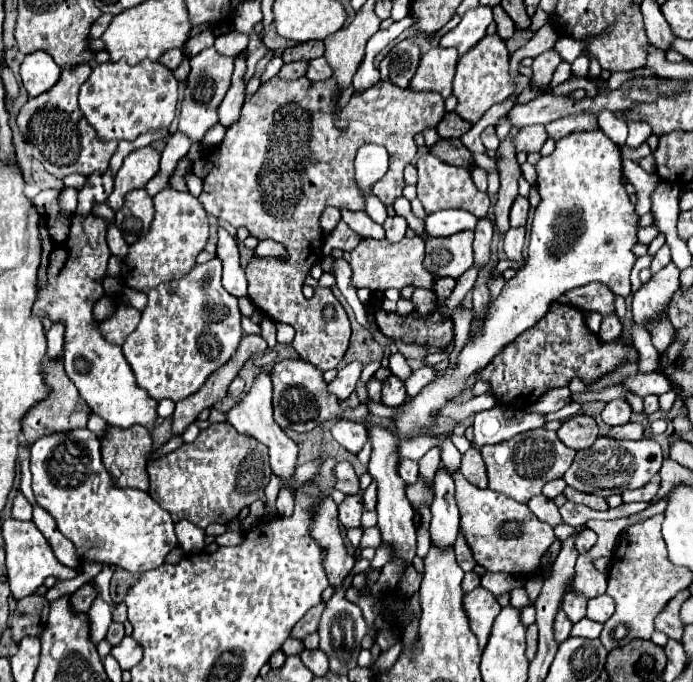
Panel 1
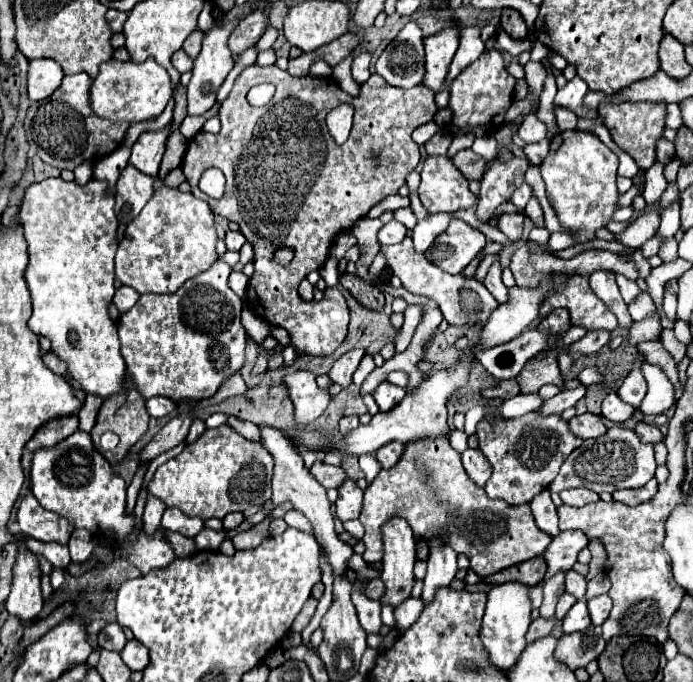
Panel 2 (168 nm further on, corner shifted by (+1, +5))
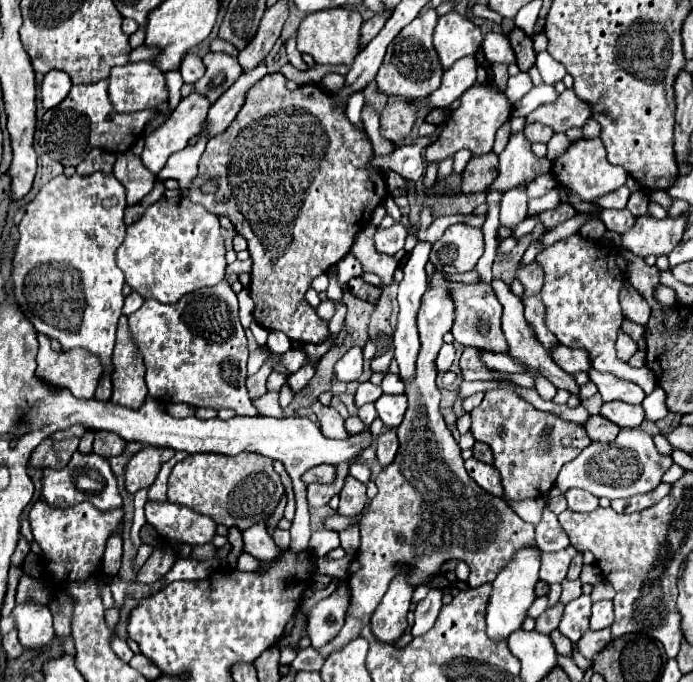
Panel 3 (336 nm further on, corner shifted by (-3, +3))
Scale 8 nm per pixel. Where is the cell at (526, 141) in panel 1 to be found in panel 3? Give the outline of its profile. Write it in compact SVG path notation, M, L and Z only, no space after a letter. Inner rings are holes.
M528 123L524 127L524 135L530 143L548 143L550 137L554 135L554 131L548 125L542 125L542 123Z

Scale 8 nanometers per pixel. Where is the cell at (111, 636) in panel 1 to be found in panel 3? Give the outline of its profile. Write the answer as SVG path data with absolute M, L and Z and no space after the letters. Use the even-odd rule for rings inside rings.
M114 637L110 645L112 645L112 651L114 651L114 653L116 653L116 655L118 655L122 661L126 661L126 663L128 663L128 661L132 659L132 655L134 655L134 653L132 653L132 649L128 647L128 643L126 643L124 639Z

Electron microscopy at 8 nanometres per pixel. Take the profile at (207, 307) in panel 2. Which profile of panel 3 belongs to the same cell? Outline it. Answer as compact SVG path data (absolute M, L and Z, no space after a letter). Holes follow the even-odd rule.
M236 260L226 267L224 279L214 287L204 287L184 295L174 305L164 305L156 299L144 301L144 305L128 317L128 327L134 343L138 345L144 365L146 365L146 385L154 399L170 403L188 403L192 407L210 409L234 409L238 415L258 415L248 397L246 389L246 361L248 361L248 341L238 319L238 299L232 291L228 277L232 273L250 272L252 260Z

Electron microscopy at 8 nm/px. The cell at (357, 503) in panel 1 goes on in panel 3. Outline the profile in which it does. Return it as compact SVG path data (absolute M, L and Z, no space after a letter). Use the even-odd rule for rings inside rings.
M346 477L344 489L340 491L340 507L338 513L344 517L358 517L368 503L366 485L354 477Z

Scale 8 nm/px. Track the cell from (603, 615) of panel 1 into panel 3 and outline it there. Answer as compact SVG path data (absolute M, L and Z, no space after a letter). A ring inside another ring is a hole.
M596 601L592 605L592 617L590 617L590 629L606 629L614 621L612 601Z

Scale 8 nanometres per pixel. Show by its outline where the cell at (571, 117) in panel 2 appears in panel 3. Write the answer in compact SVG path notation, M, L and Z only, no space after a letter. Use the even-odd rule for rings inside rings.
M494 31L486 33L484 41L482 41L482 49L484 49L484 57L490 63L498 63L498 61L512 63L516 59L516 55L508 43L508 37L502 33L494 33Z

